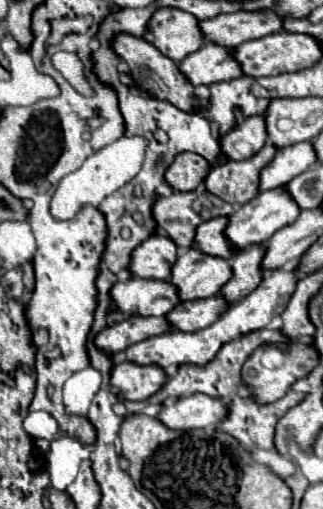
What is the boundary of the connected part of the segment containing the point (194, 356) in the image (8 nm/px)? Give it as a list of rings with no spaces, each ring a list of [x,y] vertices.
[[[282,269],[266,271],[260,285],[248,297],[244,297],[240,303],[228,307],[218,317],[218,321],[212,323],[210,327],[200,329],[196,333],[182,333],[182,331],[164,333],[164,335],[156,335],[146,341],[134,343],[126,349],[126,359],[136,365],[158,365],[162,369],[166,369],[170,365],[184,365],[184,363],[202,367],[204,363],[210,363],[218,355],[218,351],[224,343],[230,343],[232,339],[238,339],[252,331],[266,329],[268,323],[284,311],[290,295],[294,291],[294,285],[296,285],[296,271],[282,271]]]

